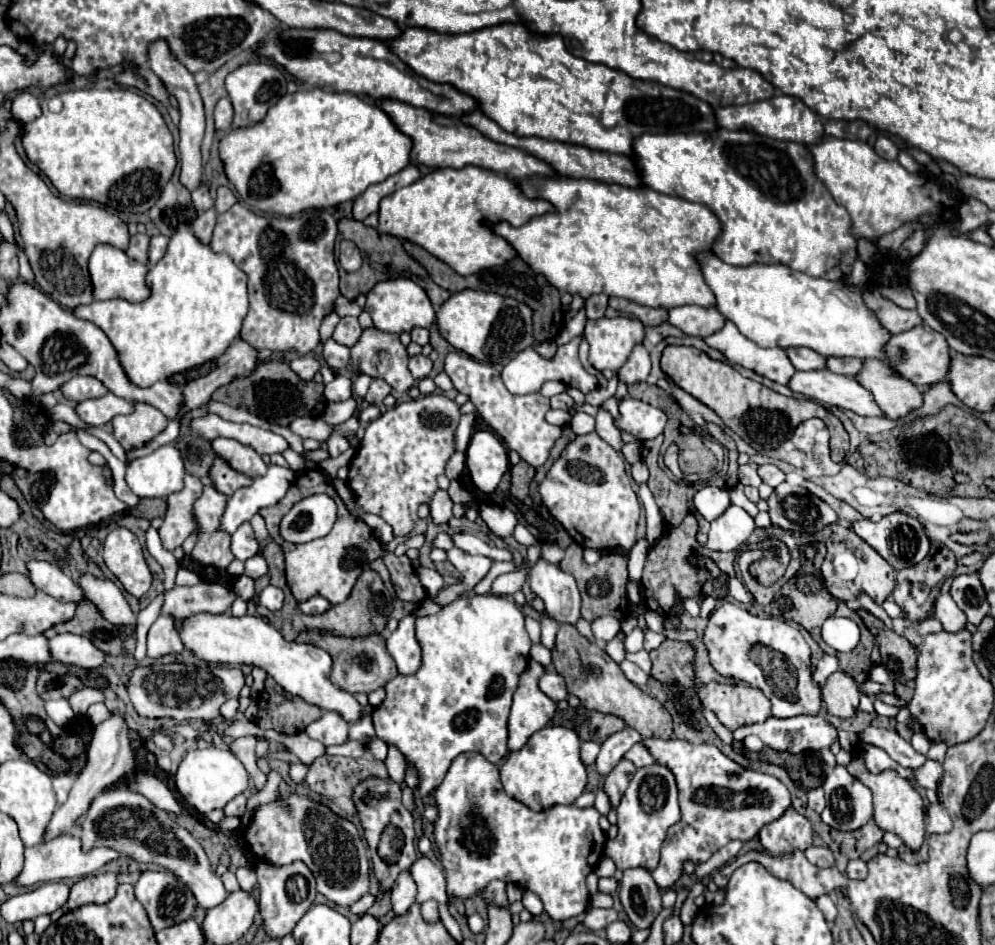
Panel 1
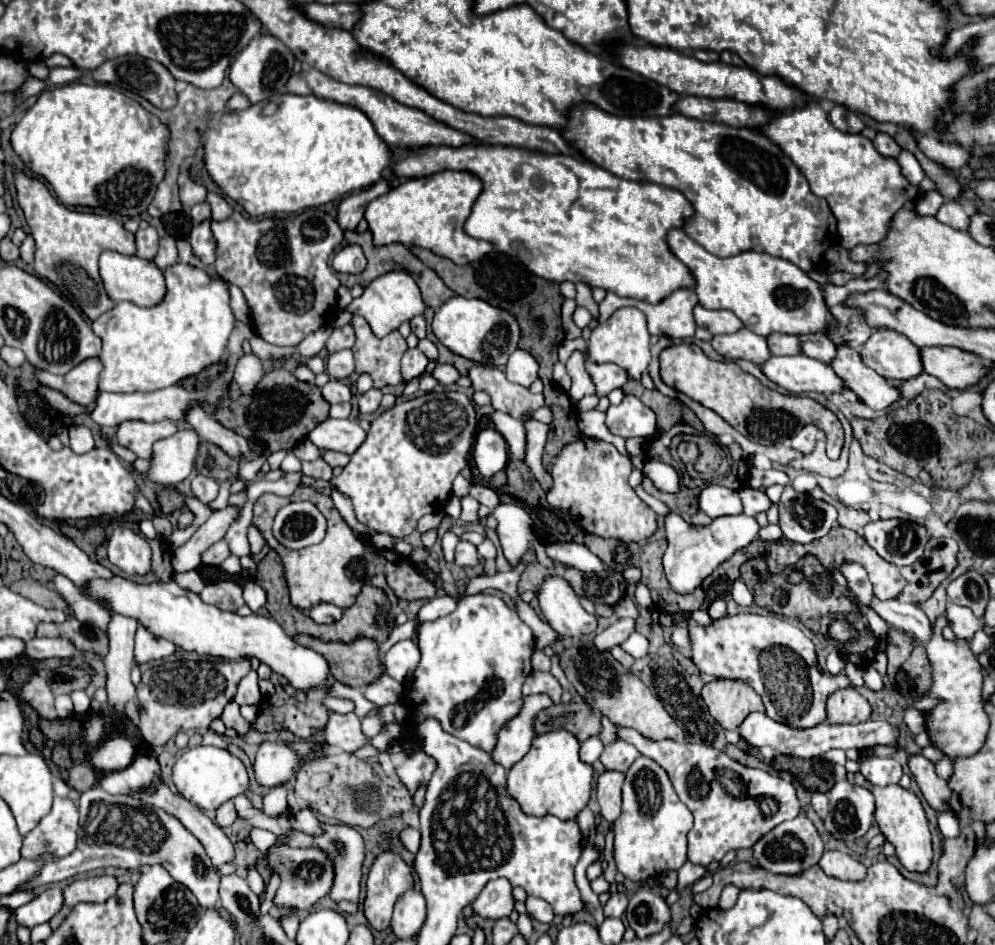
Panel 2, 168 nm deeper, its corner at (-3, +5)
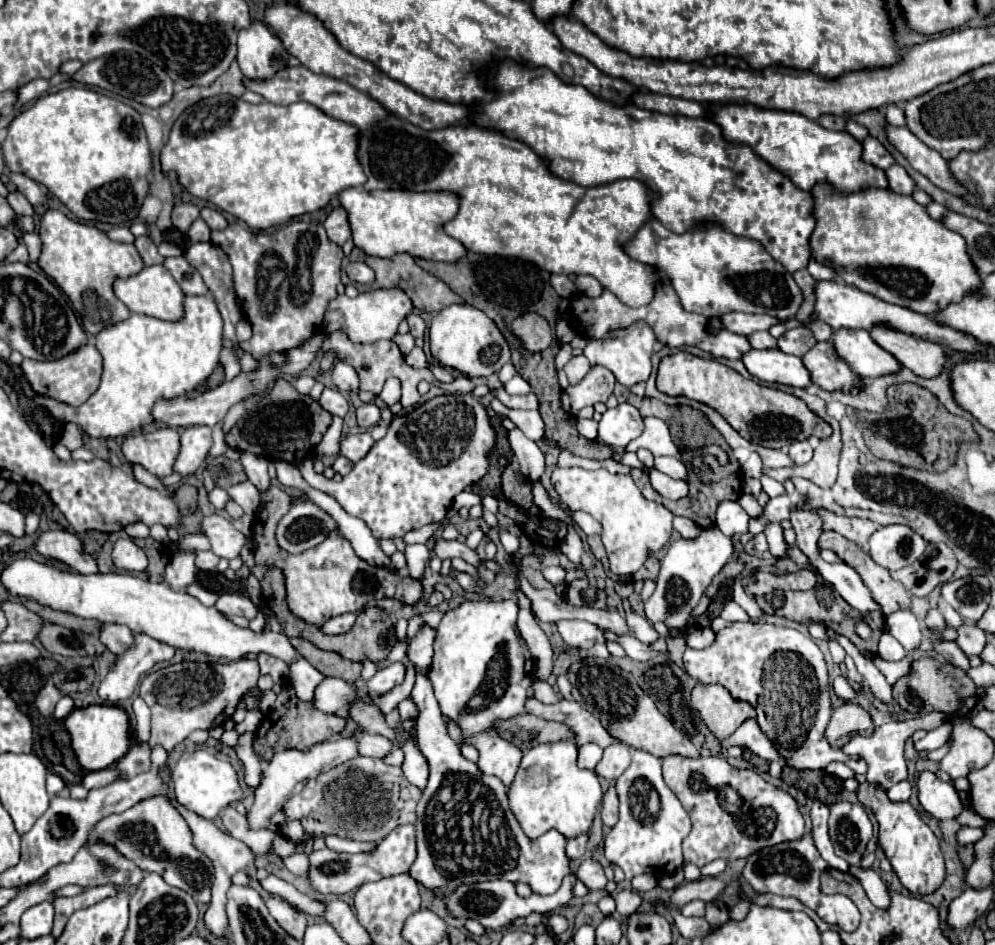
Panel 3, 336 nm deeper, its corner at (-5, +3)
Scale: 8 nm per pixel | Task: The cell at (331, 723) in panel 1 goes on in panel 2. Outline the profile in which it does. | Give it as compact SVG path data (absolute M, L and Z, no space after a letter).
M350 712L350 714L330 714L330 720L324 728L324 736L326 742L332 746L342 748L344 752L356 752L358 748L370 744L370 738L364 736L362 728L360 728L360 718Z

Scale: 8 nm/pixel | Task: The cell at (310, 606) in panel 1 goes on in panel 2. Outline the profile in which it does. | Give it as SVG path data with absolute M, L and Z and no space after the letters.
M320 604L310 610L310 618L316 624L332 624L332 622L340 620L342 614L344 614L344 610L338 606L332 606L332 604Z

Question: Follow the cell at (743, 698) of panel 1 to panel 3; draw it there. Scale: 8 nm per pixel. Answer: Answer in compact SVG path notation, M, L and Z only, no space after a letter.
M698 684L692 690L692 706L720 740L728 738L744 720L754 718L754 706L736 700L720 684Z

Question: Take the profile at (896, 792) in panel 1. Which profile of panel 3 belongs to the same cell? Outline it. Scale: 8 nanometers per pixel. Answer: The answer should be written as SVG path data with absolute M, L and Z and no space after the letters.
M862 782L858 786L856 796L860 804L874 812L880 826L880 846L892 862L892 868L898 874L900 882L914 894L932 894L942 884L946 870L942 852L938 848L938 838L928 828L928 824L922 822L910 802L892 802L882 788L876 788L868 782Z

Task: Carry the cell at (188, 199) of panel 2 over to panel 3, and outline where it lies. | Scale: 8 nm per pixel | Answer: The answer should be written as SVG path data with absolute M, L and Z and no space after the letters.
M180 202L174 206L174 212L172 212L172 224L182 230L182 232L188 232L190 224L198 218L200 214L200 208L192 202Z

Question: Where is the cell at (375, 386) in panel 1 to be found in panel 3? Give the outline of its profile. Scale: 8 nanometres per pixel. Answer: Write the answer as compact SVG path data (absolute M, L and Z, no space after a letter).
M374 402L362 404L362 406L356 410L356 418L358 418L358 426L360 426L360 428L372 428L372 426L376 426L378 420L380 420L380 408L378 408Z

